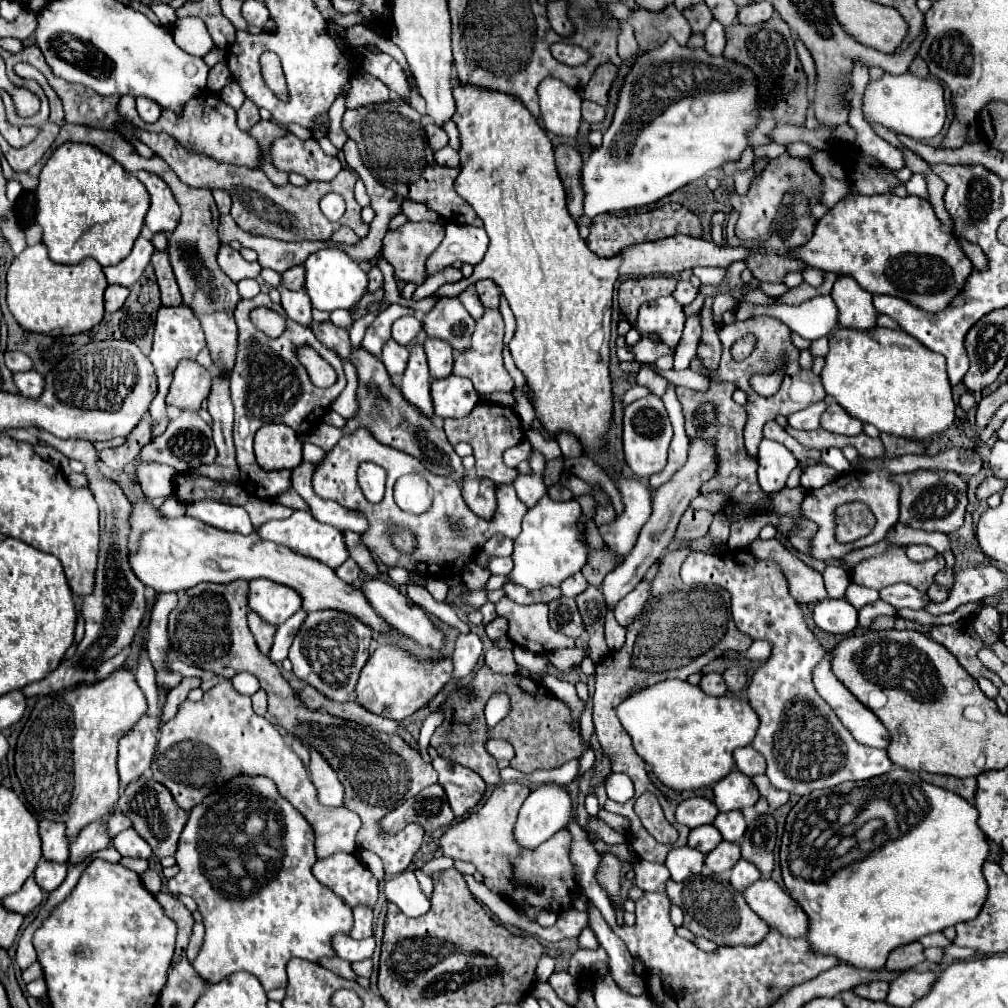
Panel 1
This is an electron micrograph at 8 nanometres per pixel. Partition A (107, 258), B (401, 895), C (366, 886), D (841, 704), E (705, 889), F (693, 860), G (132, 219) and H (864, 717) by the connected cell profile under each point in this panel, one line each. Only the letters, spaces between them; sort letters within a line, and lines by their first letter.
A G
B
C
D H
E
F

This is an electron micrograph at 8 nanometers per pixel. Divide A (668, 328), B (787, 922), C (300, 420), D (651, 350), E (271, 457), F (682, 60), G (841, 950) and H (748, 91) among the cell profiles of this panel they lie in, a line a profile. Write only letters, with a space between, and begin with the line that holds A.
A
B
C
D
E
F H
G

